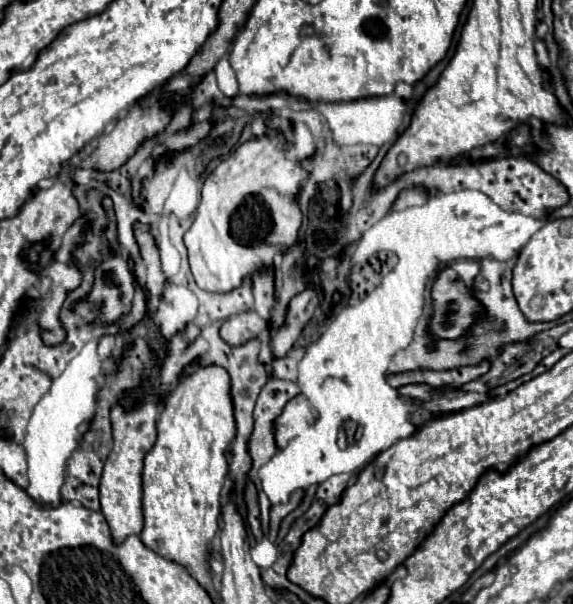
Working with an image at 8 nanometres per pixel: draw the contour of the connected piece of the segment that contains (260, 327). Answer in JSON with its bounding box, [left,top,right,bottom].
[221,310,267,346]

